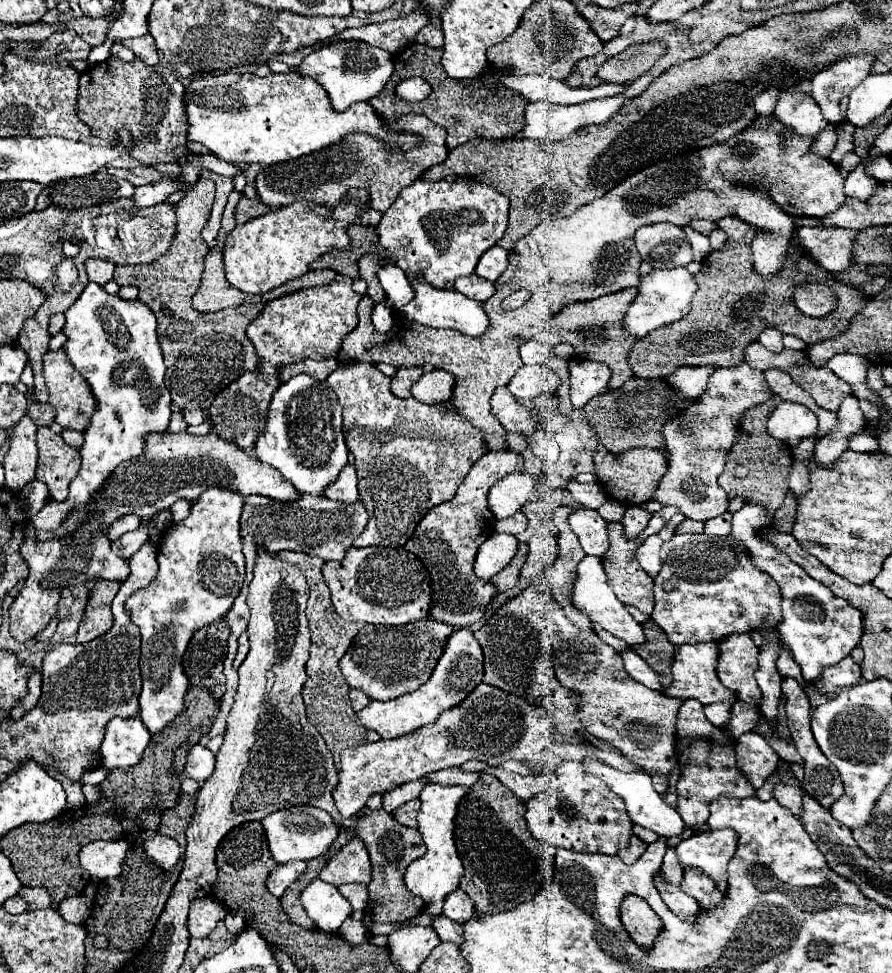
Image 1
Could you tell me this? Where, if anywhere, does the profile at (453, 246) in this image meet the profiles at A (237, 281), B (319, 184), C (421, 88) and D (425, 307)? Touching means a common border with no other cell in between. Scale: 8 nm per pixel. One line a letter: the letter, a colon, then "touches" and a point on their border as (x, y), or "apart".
A: touches (380, 220)
B: touches (400, 192)
C: apart
D: touches (427, 281)

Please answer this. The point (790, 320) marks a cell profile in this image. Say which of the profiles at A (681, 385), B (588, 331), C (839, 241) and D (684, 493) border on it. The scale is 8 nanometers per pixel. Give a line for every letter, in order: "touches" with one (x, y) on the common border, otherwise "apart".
A: touches (692, 365)
B: touches (628, 358)
C: touches (811, 254)
D: touches (731, 366)

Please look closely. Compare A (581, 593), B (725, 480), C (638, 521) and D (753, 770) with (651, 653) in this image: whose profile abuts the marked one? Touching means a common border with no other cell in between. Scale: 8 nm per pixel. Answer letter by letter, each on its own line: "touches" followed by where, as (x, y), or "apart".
A: touches (644, 635)
B: apart
C: apart
D: apart

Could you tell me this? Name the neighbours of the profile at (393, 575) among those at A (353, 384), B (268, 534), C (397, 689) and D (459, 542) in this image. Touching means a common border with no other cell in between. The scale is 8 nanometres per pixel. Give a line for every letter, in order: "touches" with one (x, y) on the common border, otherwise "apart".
A: touches (376, 546)
B: touches (342, 558)
C: touches (395, 625)
D: touches (427, 575)

